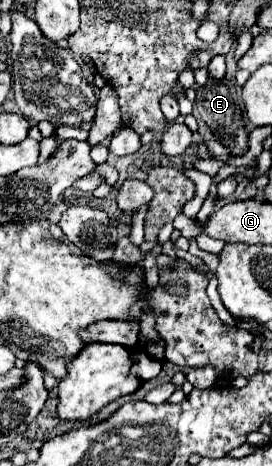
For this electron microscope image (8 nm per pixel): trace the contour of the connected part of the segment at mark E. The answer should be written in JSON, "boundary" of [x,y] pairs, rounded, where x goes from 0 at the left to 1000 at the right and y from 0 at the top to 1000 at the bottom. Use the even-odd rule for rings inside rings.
{"boundary":[[[768,167],[732,193],[724,193],[724,215],[717,215],[717,236],[739,249],[739,258],[776,275],[783,292],[798,305],[813,305],[835,318],[857,318],[842,335],[871,339],[893,335],[915,322],[915,279],[893,253],[893,215],[886,215],[886,189],[857,167],[820,167],[790,172]]]}

